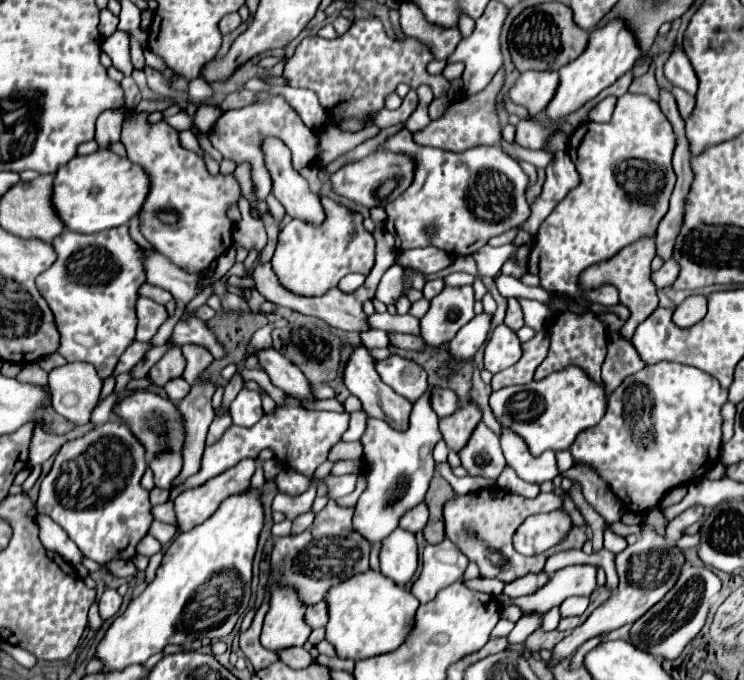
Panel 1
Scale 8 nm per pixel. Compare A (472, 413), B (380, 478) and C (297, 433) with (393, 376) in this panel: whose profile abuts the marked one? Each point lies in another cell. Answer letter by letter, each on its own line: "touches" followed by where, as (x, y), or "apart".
A: apart
B: touches (420, 397)
C: apart

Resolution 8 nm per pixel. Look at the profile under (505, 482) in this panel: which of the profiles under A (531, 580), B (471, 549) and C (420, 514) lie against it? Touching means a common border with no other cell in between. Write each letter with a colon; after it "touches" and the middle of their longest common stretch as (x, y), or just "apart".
A: apart
B: touches (516, 493)
C: apart

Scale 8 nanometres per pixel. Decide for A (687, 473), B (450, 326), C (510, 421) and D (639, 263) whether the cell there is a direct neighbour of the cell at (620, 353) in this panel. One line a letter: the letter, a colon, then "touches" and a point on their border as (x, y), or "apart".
A: touches (625, 378)
B: apart
C: touches (603, 389)
D: touches (622, 337)

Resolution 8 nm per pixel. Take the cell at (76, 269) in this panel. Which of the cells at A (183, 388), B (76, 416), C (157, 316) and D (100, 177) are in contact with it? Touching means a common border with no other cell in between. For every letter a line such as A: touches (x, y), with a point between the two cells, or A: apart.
A: apart
B: touches (88, 364)
C: touches (136, 318)
D: touches (96, 231)

